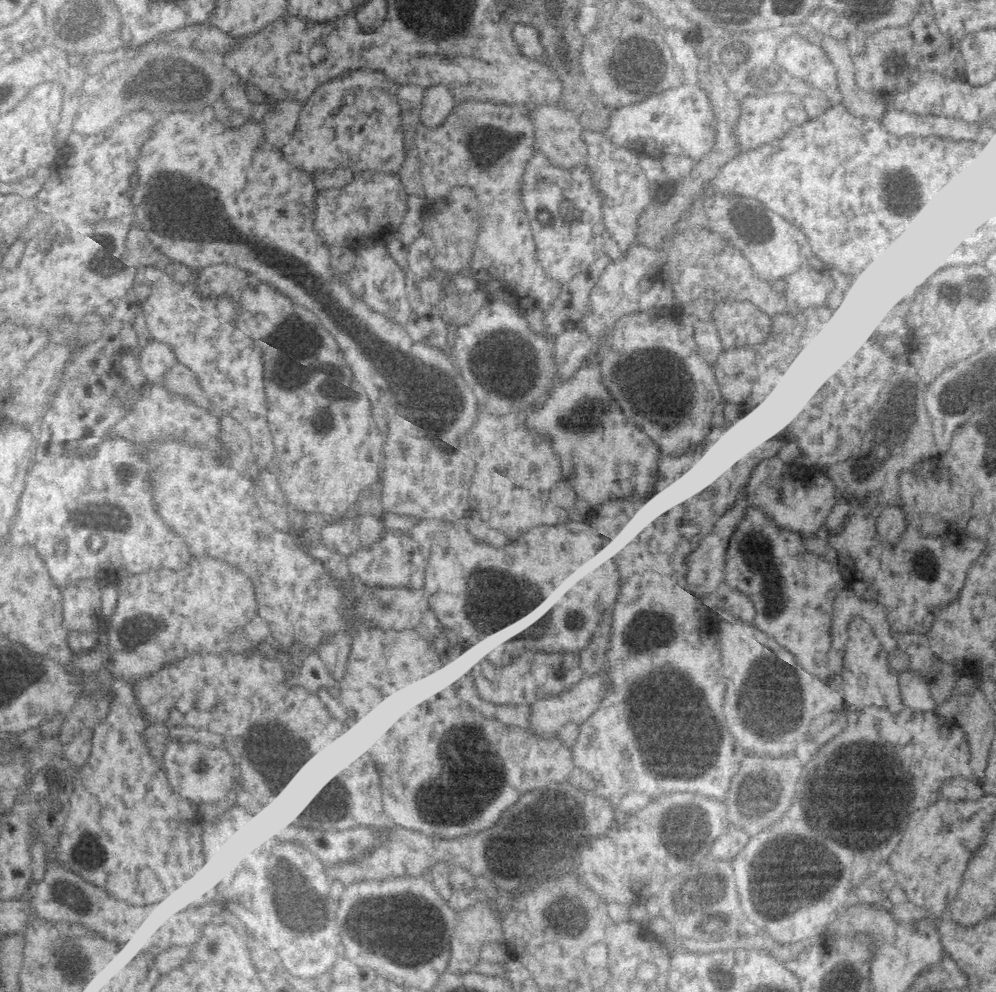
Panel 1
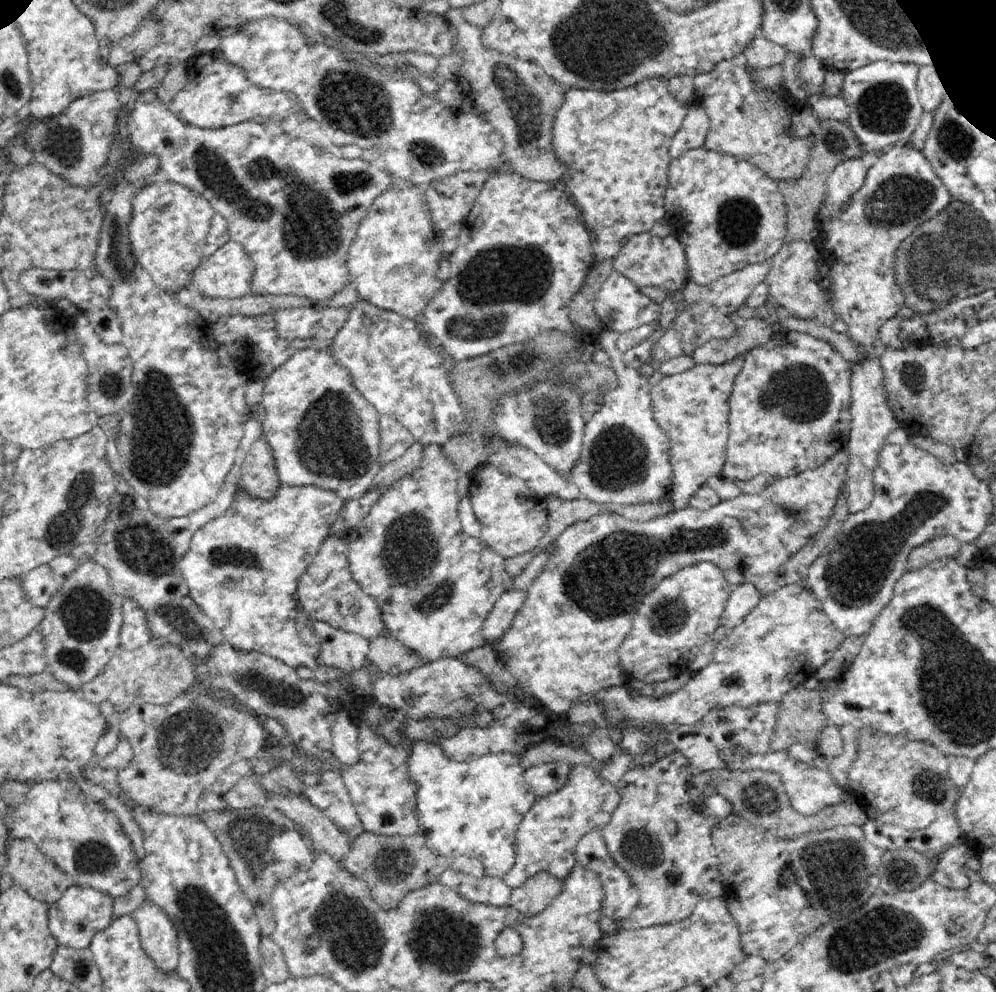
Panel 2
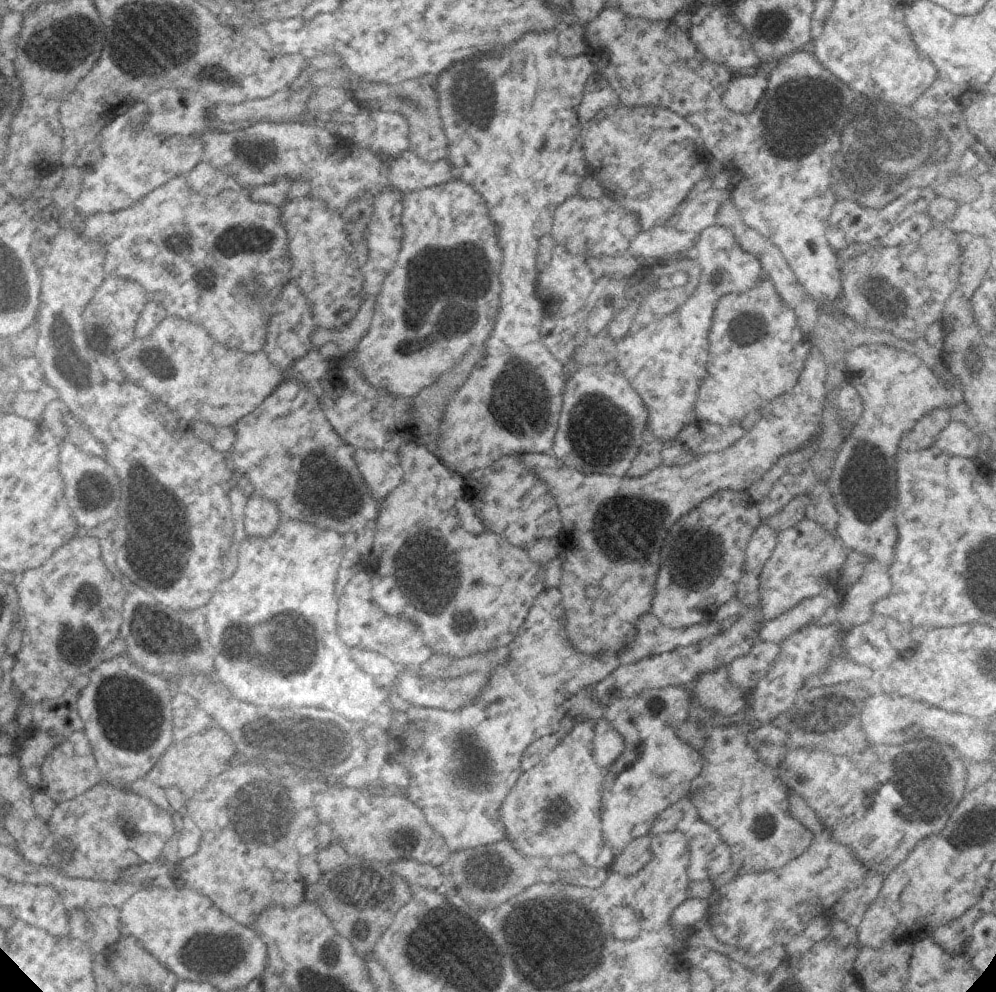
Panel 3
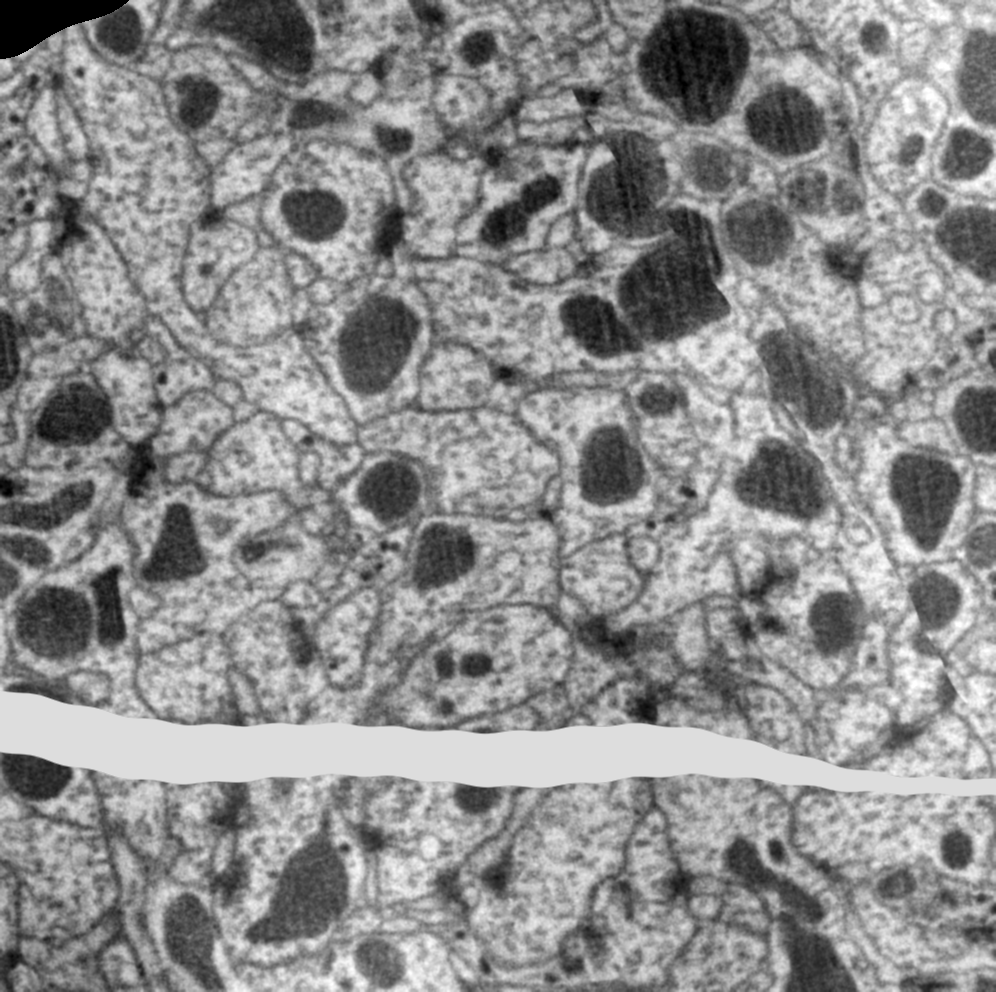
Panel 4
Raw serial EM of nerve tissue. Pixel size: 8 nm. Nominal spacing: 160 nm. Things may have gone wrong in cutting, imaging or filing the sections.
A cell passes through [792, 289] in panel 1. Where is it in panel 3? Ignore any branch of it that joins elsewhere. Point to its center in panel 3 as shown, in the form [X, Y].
[856, 605]

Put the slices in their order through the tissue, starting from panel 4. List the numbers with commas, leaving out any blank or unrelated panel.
4, 1, 3, 2

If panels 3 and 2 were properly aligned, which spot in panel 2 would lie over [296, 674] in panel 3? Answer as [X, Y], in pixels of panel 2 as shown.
[257, 616]

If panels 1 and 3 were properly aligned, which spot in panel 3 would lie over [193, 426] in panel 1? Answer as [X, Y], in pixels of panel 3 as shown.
[320, 248]

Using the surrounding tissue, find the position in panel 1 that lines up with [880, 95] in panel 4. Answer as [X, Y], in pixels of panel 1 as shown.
[791, 975]

